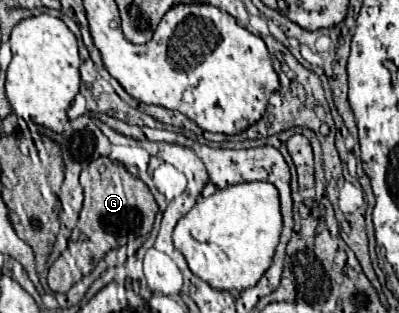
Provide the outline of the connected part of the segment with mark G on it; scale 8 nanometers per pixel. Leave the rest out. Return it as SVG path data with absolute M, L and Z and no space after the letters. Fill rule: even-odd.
M98 158L86 170L82 170L80 184L84 188L84 208L80 212L78 226L72 230L66 250L48 270L48 286L56 294L68 292L85 274L92 272L108 250L126 244L128 232L146 238L158 214L158 204L148 186L140 178L128 174L122 164L108 158ZM77 264L83 276L76 269Z

